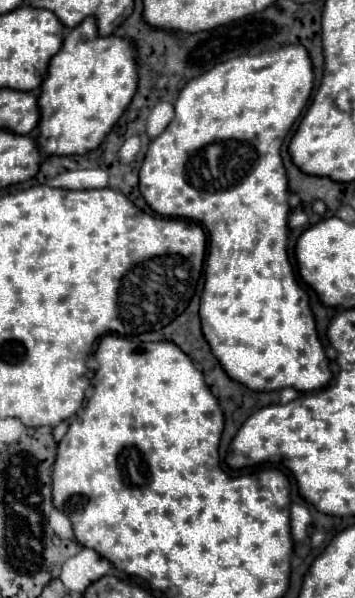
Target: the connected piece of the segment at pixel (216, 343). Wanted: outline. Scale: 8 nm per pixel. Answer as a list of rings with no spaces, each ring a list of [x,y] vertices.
[[[287,45],[255,57],[239,55],[219,63],[181,89],[175,101],[173,121],[151,141],[139,169],[139,191],[155,213],[193,219],[207,229],[209,255],[199,307],[201,329],[225,373],[253,391],[293,387],[301,393],[311,393],[327,387],[331,381],[329,363],[309,309],[309,295],[295,281],[287,259],[289,191],[279,155],[291,125],[309,101],[311,89],[313,69],[301,45]]]

